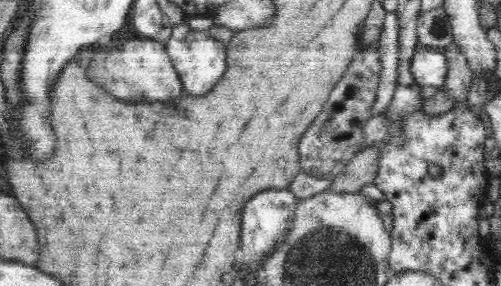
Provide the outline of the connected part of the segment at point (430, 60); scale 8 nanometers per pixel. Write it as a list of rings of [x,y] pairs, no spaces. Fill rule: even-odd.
[[[419,44],[409,68],[415,83],[420,87],[440,87],[447,74],[447,59],[439,49]]]

